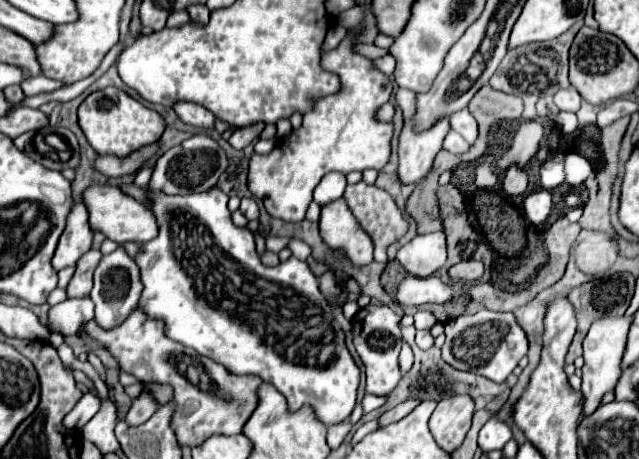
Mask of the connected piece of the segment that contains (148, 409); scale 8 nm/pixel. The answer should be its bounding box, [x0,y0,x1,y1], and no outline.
[124,395,156,427]

